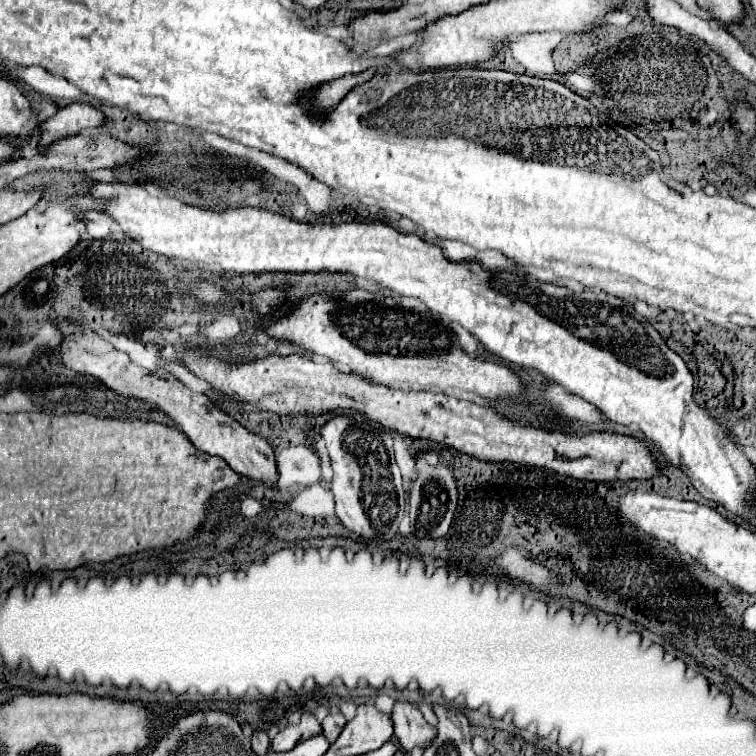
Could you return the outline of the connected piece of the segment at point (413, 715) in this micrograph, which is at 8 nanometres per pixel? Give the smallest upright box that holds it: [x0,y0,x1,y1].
[392,701,436,751]

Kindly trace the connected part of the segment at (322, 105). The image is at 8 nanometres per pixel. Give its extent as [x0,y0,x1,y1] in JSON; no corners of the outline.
[310,69,372,111]

